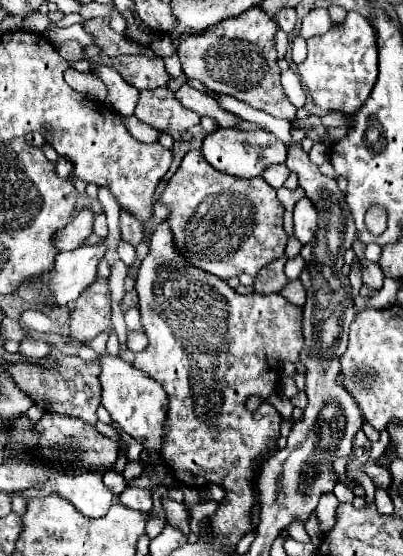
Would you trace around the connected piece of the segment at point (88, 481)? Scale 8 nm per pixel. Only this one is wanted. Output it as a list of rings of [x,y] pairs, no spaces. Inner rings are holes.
[[[79,473],[49,477],[45,483],[33,489],[21,491],[21,497],[31,501],[33,497],[59,495],[73,503],[85,517],[103,517],[111,507],[111,491],[103,485],[101,473]]]

